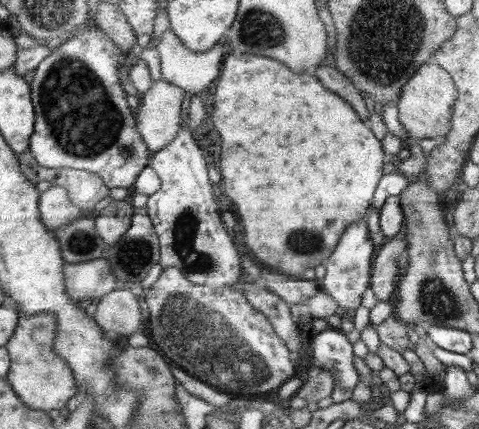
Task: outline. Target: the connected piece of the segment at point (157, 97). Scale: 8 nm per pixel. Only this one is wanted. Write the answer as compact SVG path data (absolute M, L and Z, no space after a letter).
M161 78L153 81L152 86L145 93L139 95L140 105L135 111L136 129L152 156L156 152L160 152L167 144L171 144L174 136L177 136L178 132L181 131L184 92L178 86L174 86L174 84Z

